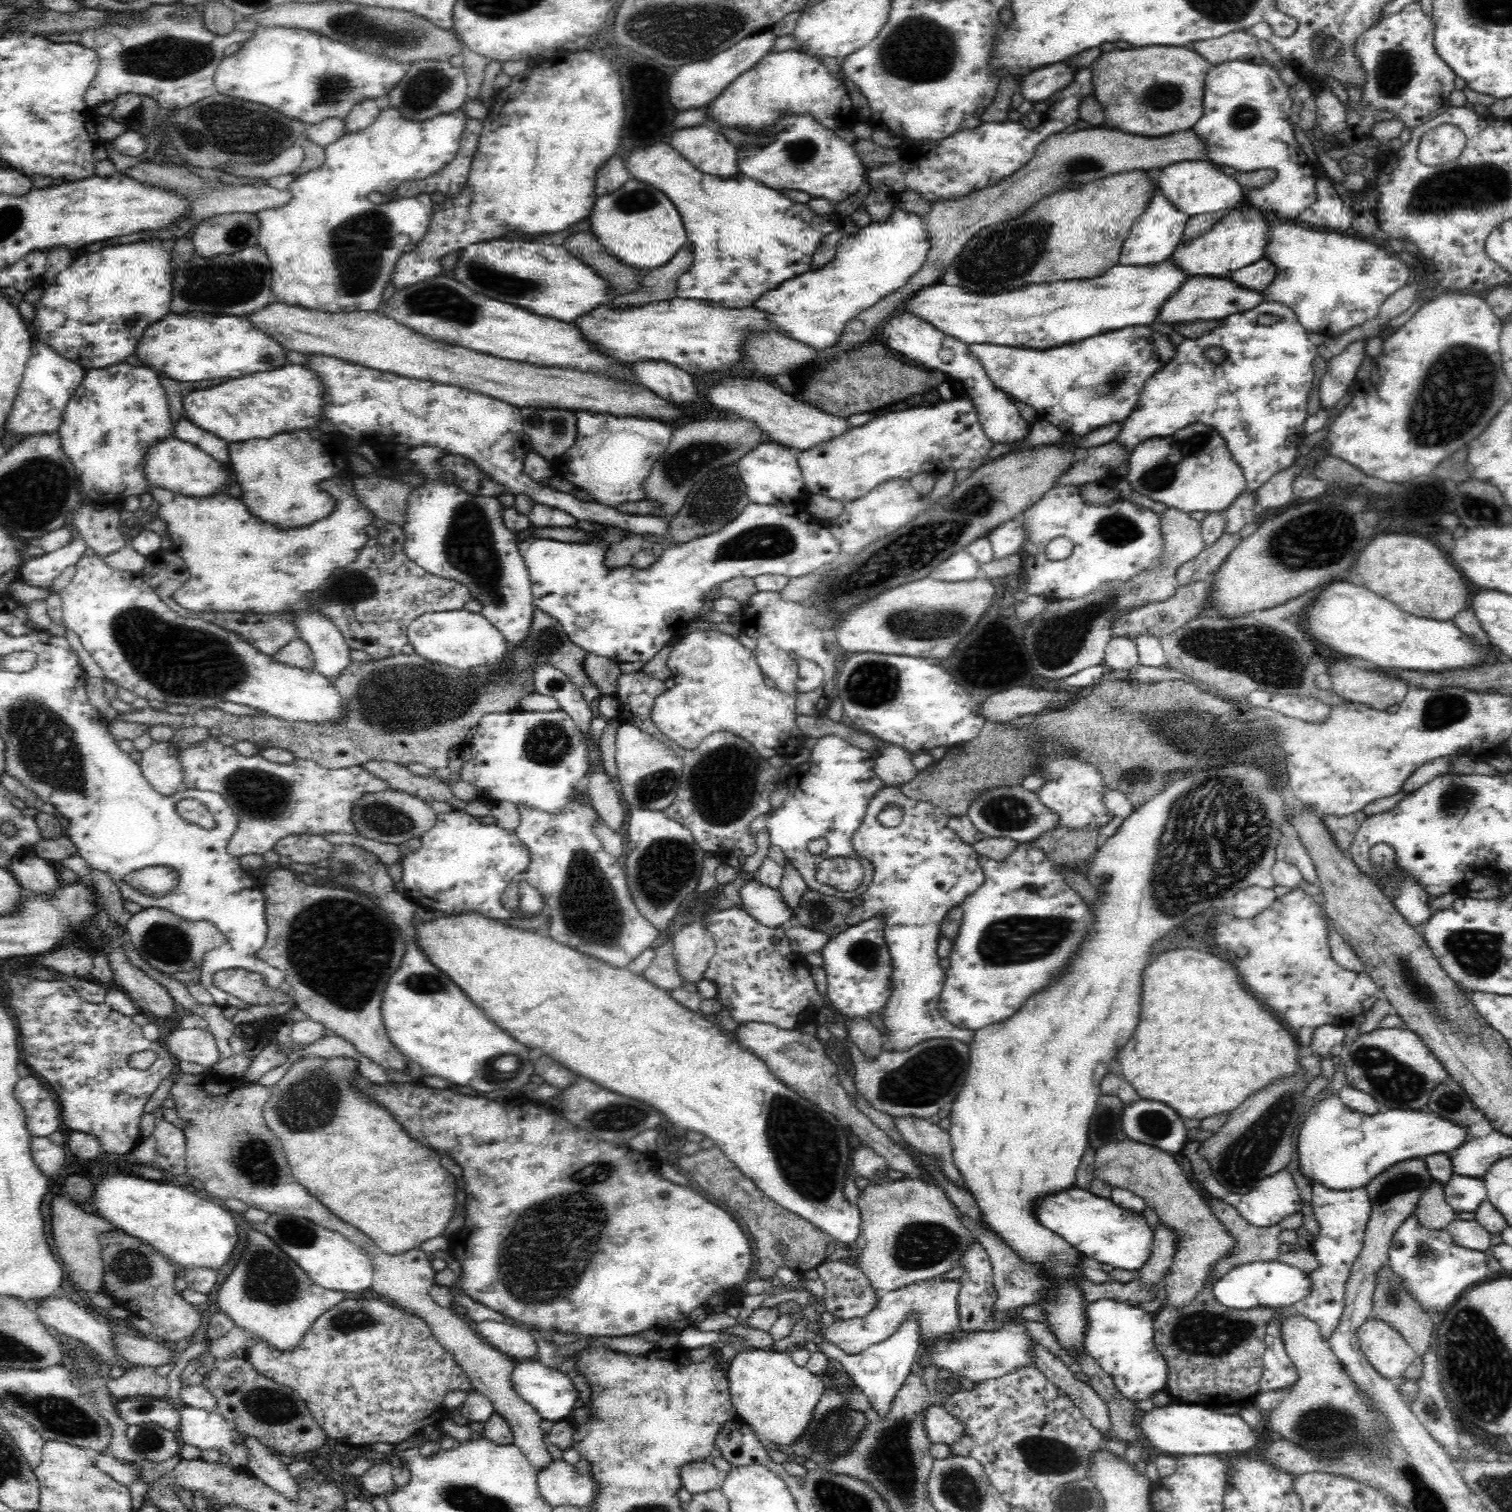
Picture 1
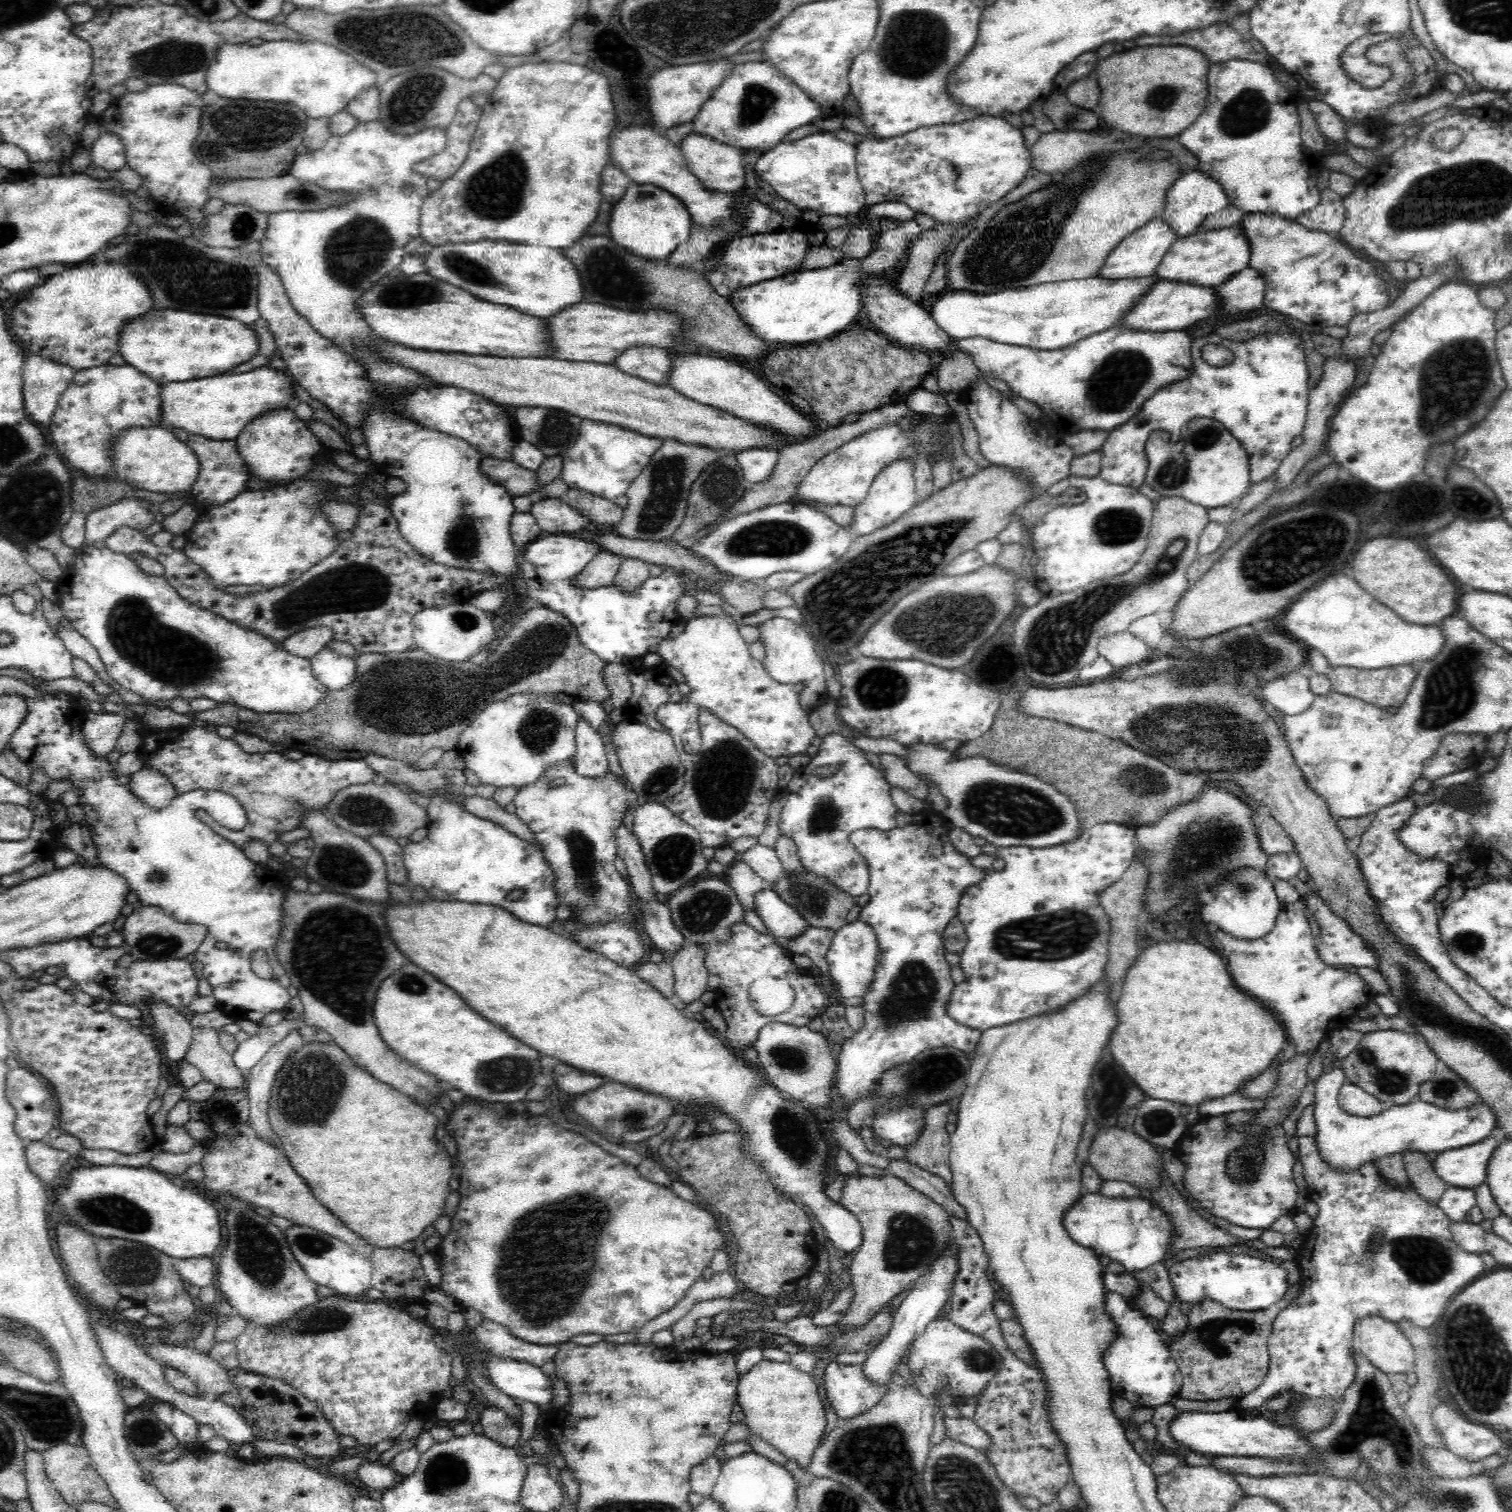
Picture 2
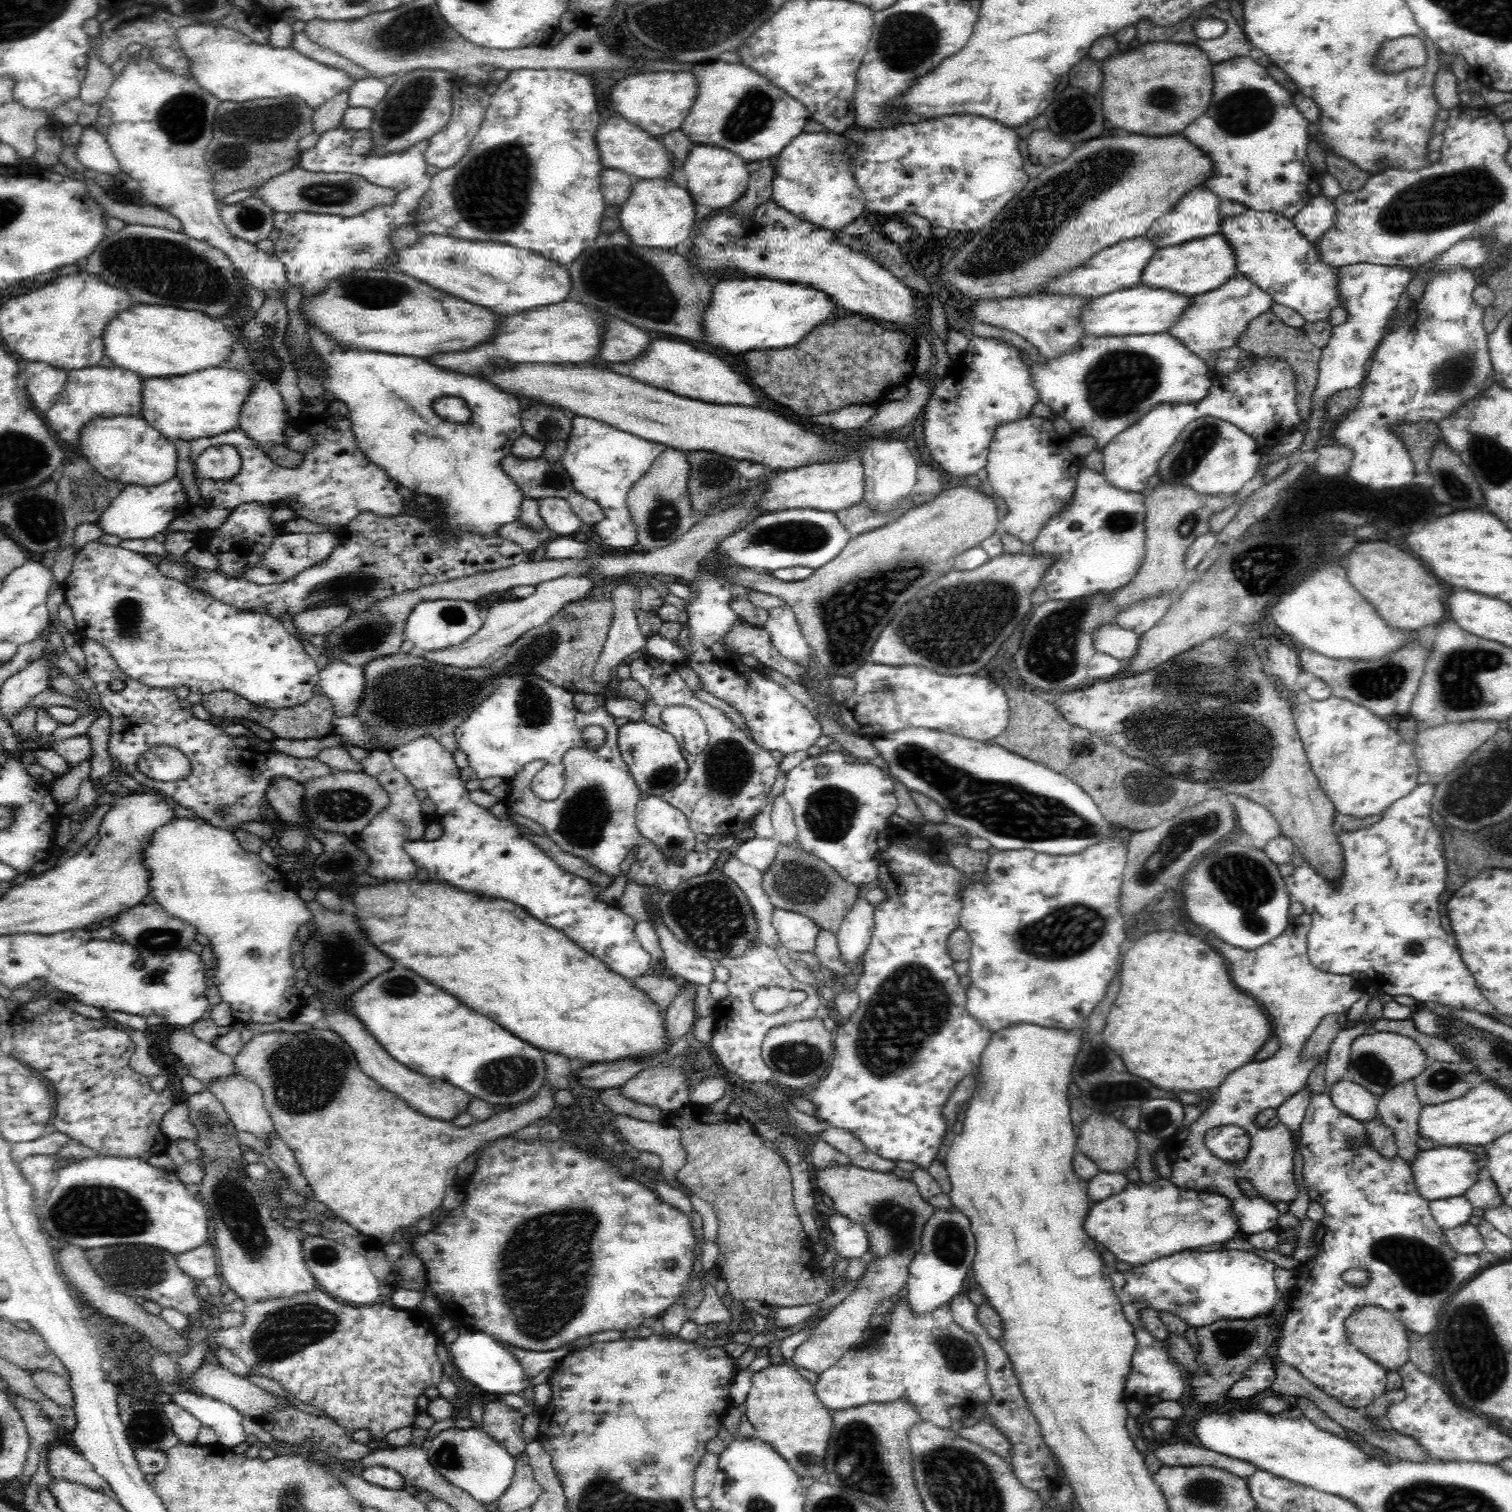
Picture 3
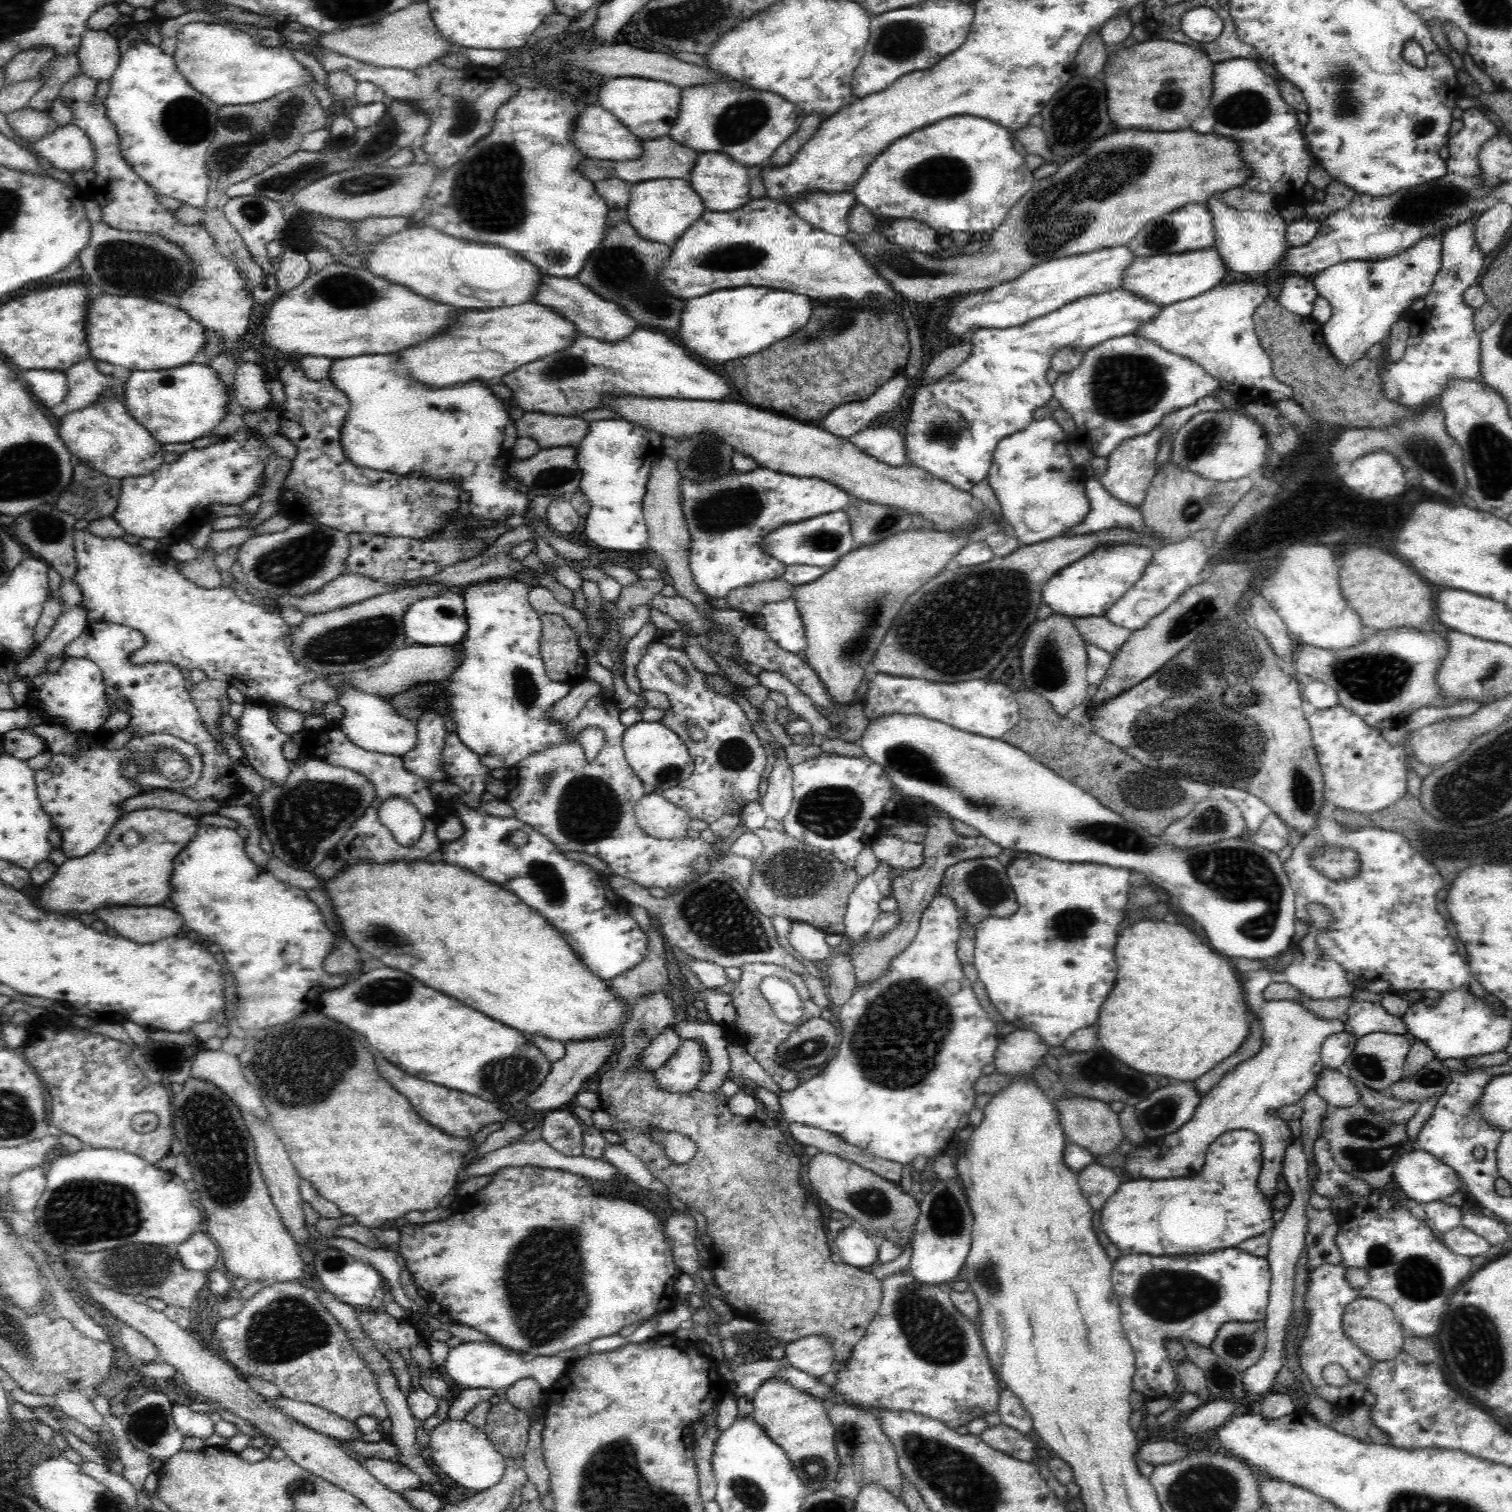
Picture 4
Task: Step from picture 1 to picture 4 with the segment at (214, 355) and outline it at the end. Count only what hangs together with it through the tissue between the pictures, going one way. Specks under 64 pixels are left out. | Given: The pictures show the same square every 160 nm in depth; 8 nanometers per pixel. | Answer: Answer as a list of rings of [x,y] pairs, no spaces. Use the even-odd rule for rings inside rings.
[[[98,296],[92,302],[92,308],[86,316],[86,332],[88,332],[89,351],[94,360],[104,360],[116,366],[124,366],[130,371],[148,371],[151,369],[173,369],[180,365],[194,363],[194,357],[207,343],[206,330],[196,324],[187,312],[180,312],[168,304],[158,304],[139,296]]]

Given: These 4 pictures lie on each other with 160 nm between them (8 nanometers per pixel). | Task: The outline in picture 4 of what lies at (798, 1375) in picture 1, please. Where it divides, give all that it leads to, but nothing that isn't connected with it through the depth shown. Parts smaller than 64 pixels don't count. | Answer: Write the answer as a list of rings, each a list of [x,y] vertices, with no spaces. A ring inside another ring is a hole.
[[[779,1375],[762,1382],[753,1393],[752,1402],[752,1419],[787,1453],[792,1468],[807,1486],[808,1496],[836,1480],[839,1460],[834,1444],[835,1428],[827,1415],[826,1402],[798,1391]]]

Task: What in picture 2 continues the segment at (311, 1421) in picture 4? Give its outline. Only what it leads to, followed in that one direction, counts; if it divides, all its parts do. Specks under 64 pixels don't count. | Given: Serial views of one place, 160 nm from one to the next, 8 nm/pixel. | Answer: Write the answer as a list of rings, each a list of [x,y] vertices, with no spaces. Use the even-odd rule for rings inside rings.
[[[155,1342],[145,1345],[144,1351],[148,1357],[160,1362],[165,1367],[172,1367],[184,1373],[197,1387],[202,1395],[214,1397],[216,1394],[232,1390],[232,1378],[226,1373],[227,1370],[209,1355],[202,1354],[192,1347],[181,1347],[177,1345]]]

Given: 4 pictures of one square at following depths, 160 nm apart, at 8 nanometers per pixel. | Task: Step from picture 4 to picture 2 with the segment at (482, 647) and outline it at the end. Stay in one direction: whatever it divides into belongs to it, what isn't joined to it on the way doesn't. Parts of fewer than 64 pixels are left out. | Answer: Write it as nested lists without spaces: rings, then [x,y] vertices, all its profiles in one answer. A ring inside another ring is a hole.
[[[523,693],[508,697],[503,701],[489,703],[461,732],[457,752],[464,761],[465,768],[472,770],[481,784],[492,784],[496,788],[516,787],[518,792],[525,785],[533,785],[546,771],[561,762],[574,761],[577,753],[575,730],[578,713],[568,699],[558,699],[555,693]]]

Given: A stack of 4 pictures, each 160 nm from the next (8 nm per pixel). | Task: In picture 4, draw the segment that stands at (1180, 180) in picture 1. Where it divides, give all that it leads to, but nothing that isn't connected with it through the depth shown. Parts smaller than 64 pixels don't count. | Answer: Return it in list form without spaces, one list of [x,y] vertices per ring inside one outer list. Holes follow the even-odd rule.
[[[1207,202],[1190,203],[1186,207],[1167,213],[1156,220],[1149,220],[1136,236],[1129,240],[1127,247],[1140,256],[1178,255],[1180,252],[1198,251],[1215,244],[1213,216],[1209,214]]]

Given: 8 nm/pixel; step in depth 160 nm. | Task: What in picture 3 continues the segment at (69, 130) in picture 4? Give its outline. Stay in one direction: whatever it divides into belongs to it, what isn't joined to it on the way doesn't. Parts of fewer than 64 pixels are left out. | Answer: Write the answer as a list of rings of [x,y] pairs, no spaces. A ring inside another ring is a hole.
[[[84,130],[76,146],[76,154],[84,168],[111,175],[121,171],[106,137],[96,130]]]

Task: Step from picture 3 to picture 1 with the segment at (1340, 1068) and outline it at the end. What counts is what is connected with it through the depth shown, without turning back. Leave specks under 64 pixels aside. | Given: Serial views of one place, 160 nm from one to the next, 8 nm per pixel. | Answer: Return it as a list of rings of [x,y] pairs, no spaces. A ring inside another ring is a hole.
[[[1330,1094],[1329,1098],[1316,1103],[1310,1109],[1307,1118],[1300,1123],[1294,1138],[1296,1148],[1293,1148],[1295,1150],[1293,1153],[1297,1154],[1298,1169],[1310,1186],[1312,1181],[1316,1181],[1334,1191],[1349,1191],[1366,1187],[1371,1180],[1374,1180],[1388,1167],[1404,1160],[1425,1158],[1434,1152],[1448,1153],[1462,1145],[1466,1141],[1466,1135],[1464,1126],[1444,1120],[1440,1115],[1424,1114],[1424,1112],[1420,1112],[1420,1109],[1380,1109],[1380,1112],[1370,1116],[1353,1111],[1340,1100],[1339,1096]]]

